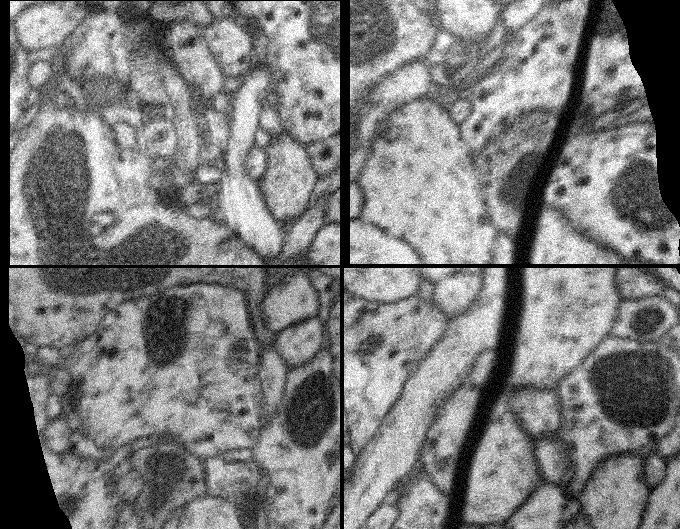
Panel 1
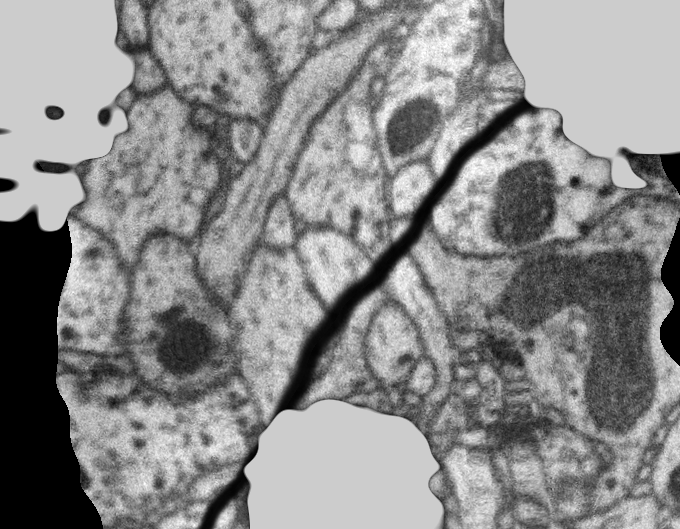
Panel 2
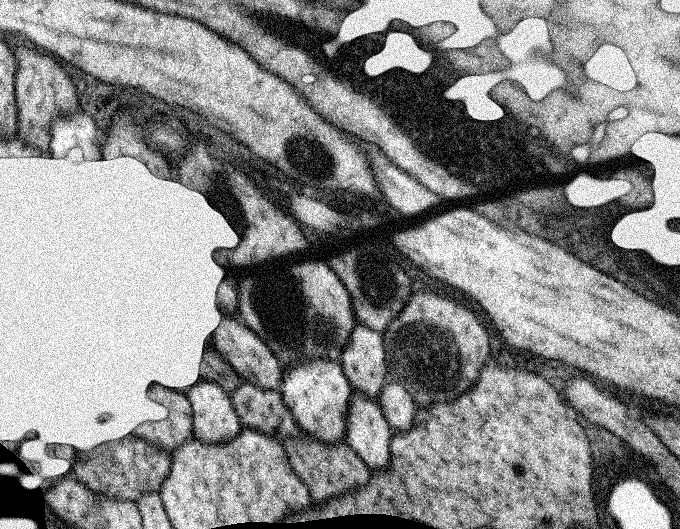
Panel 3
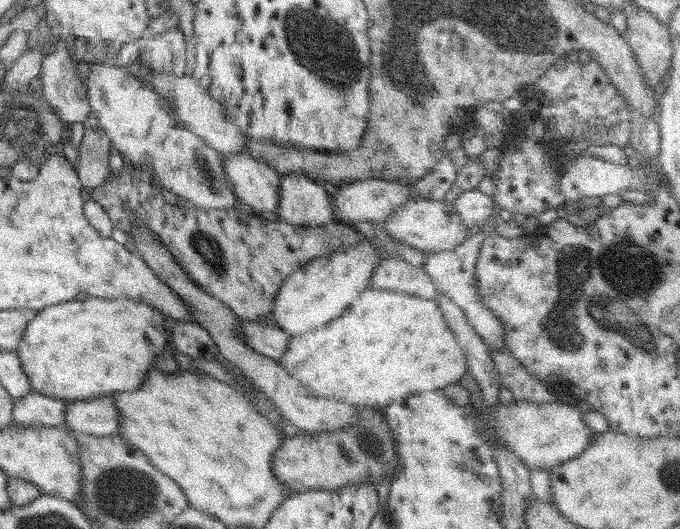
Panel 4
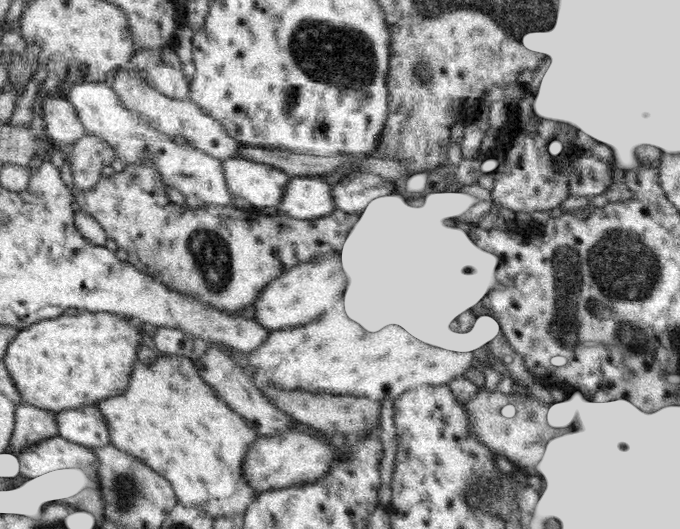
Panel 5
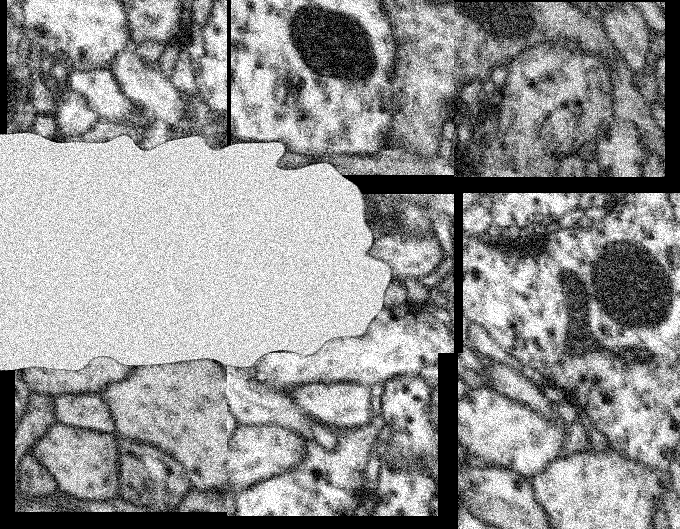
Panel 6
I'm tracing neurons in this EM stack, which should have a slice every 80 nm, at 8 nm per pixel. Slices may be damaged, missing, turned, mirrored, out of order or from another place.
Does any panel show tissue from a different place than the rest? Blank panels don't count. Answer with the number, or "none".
3

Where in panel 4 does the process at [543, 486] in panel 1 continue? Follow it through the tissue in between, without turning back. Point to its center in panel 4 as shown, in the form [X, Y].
[7, 364]

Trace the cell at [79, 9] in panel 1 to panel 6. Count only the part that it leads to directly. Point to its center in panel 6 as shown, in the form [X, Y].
[624, 23]

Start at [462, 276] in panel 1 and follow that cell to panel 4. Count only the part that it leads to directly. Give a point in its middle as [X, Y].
[265, 339]

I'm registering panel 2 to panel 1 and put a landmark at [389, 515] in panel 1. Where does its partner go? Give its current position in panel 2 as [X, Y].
[327, 18]

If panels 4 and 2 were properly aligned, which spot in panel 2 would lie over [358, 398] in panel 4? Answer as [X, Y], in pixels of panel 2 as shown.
[237, 330]

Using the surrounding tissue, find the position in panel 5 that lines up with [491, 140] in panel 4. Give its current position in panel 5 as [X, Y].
[494, 133]

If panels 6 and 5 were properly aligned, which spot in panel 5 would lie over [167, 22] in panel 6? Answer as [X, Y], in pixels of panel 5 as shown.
[160, 37]

